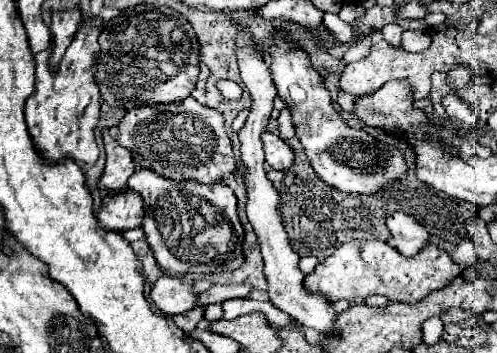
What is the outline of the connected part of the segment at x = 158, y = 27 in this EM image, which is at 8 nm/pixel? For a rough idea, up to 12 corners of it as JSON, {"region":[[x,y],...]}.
{"region":[[139,4],[103,24],[109,106],[179,102],[199,76],[193,26]]}

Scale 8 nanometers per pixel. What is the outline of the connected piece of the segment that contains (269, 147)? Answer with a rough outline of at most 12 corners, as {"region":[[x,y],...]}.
{"region":[[263,132],[265,160],[271,168],[287,170],[293,150],[273,132]]}

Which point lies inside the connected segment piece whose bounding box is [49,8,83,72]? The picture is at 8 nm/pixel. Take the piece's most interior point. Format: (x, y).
(64, 25)

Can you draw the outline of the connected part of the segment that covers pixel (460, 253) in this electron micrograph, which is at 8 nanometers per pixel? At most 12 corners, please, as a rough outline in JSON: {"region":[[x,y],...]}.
{"region":[[469,236],[453,250],[453,260],[469,268],[477,262]]}

